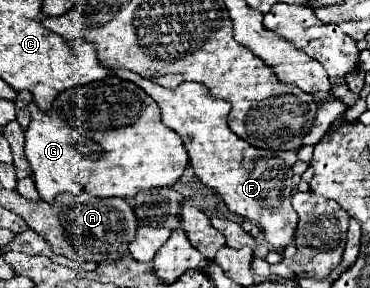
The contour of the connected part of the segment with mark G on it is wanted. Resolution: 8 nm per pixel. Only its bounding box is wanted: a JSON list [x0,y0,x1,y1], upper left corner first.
[24,74,188,202]

